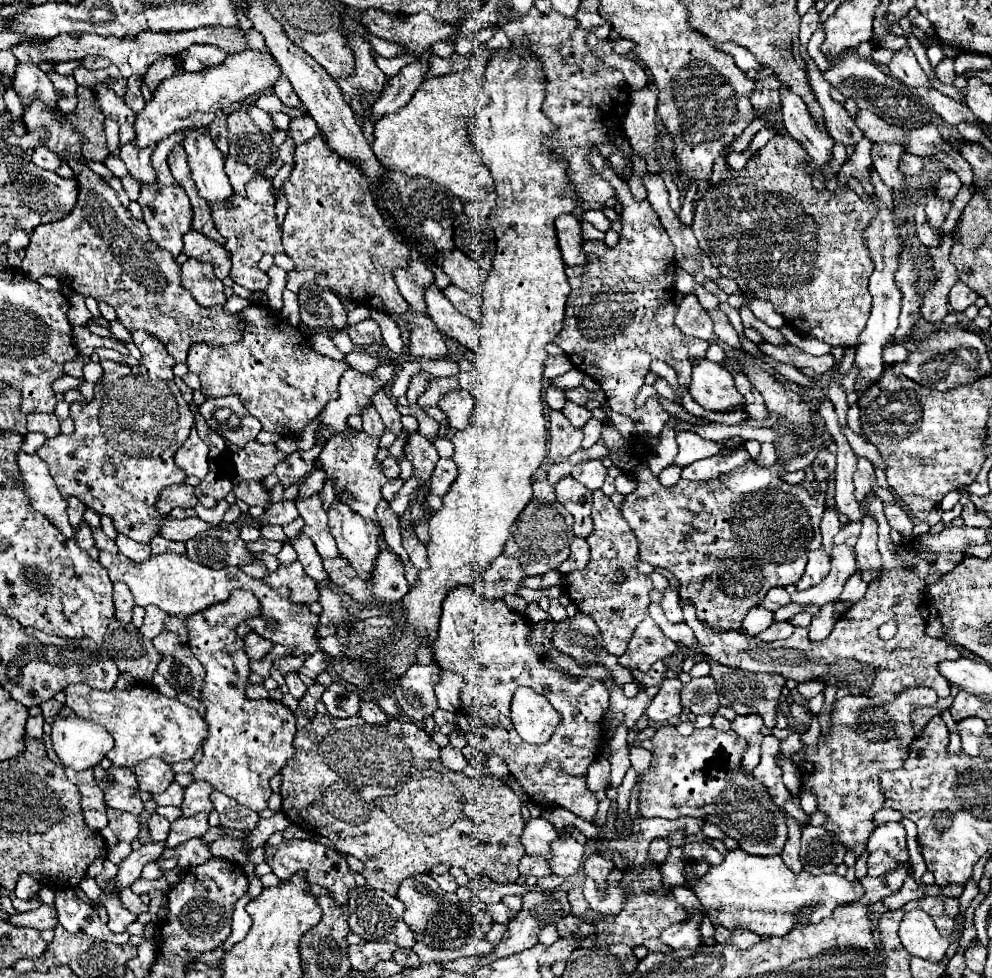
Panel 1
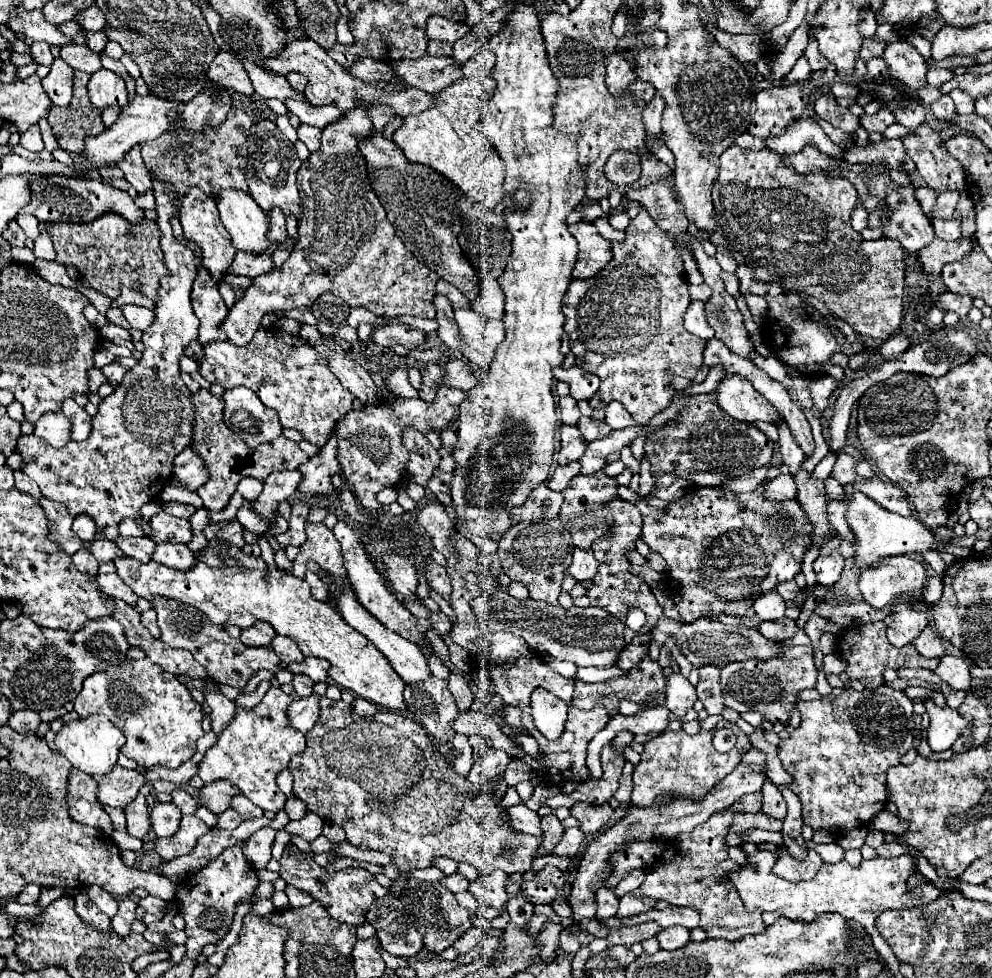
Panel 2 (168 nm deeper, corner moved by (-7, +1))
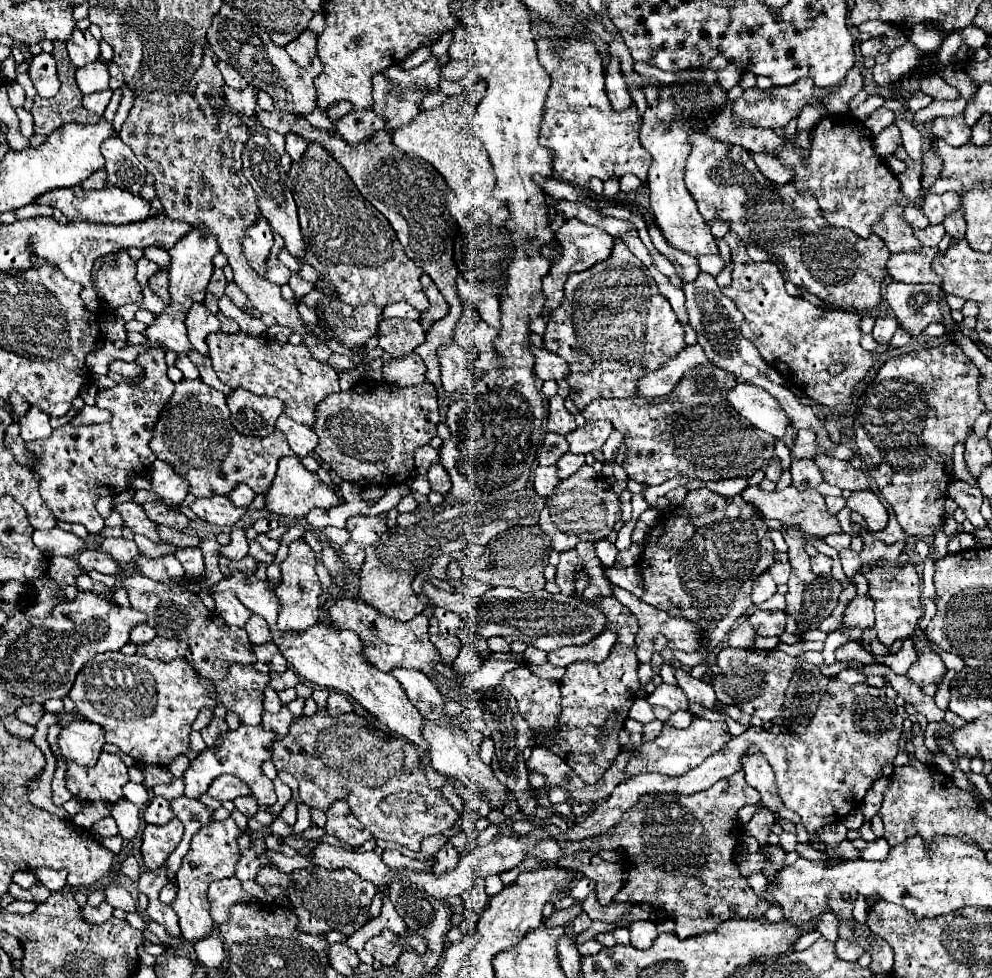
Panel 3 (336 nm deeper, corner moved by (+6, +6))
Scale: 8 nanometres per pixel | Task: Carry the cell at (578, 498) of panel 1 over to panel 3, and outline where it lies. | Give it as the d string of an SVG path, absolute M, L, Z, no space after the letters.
M584 464L576 474L572 474L566 480L560 480L552 494L546 498L546 506L540 512L538 526L550 536L552 548L556 552L564 552L572 550L582 540L596 542L606 538L612 532L614 524L620 520L622 512L618 494L612 490L612 486L606 482L602 474L594 472L592 466Z

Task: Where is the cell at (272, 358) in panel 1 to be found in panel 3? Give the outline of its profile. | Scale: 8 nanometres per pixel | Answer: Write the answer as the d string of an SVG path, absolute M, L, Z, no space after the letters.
M214 332L206 338L208 342L208 358L212 360L212 368L218 378L230 388L246 388L256 396L274 396L282 400L284 414L292 420L312 428L316 422L316 406L318 402L332 392L338 392L338 374L330 366L322 366L316 362L304 344L292 346L282 344L276 338L264 336L248 336L244 332L238 334L222 334Z

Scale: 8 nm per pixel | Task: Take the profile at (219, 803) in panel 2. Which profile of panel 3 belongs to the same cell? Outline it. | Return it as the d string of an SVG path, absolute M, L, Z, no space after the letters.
M220 776L210 784L206 794L224 802L224 800L234 800L236 796L246 796L250 794L250 790L246 790L246 784L234 776Z

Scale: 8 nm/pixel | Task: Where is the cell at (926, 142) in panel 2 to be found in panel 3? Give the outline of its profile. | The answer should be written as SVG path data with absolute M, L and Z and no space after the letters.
M924 192L924 198L920 202L920 208L930 218L930 224L940 224L958 206L960 206L960 198L954 192L946 192L940 196L934 192Z

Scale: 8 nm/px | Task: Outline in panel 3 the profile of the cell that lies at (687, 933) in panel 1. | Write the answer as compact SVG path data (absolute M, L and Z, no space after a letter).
M638 920L630 926L630 936L632 936L632 946L640 950L648 950L654 944L654 938L658 936L656 924L648 920Z

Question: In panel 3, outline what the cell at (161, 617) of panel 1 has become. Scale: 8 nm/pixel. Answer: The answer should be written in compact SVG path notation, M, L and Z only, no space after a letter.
M140 622L138 626L132 628L132 632L130 632L130 642L134 642L134 644L146 644L146 642L150 642L154 636L156 636L154 630L152 630L146 622Z

